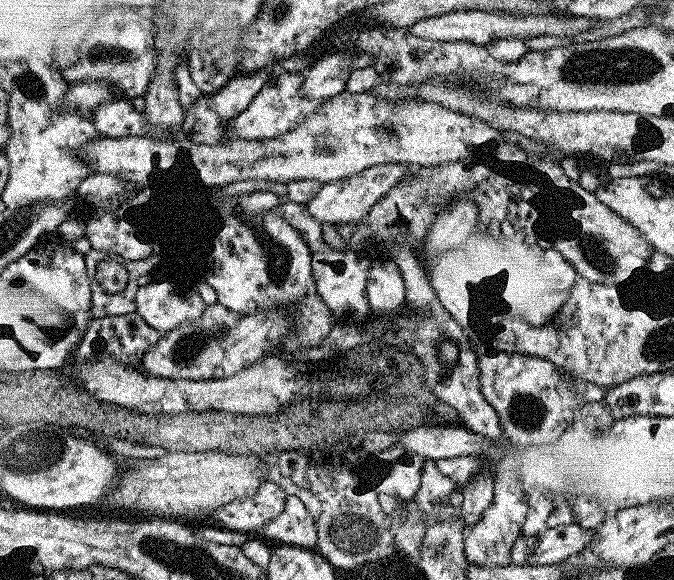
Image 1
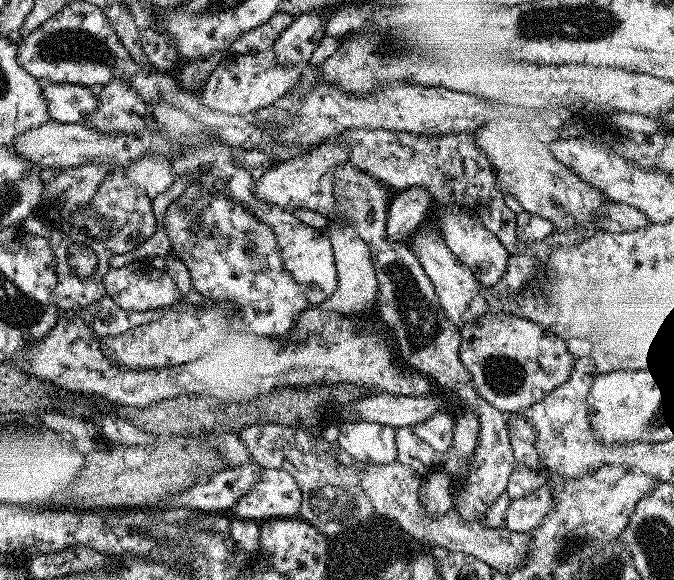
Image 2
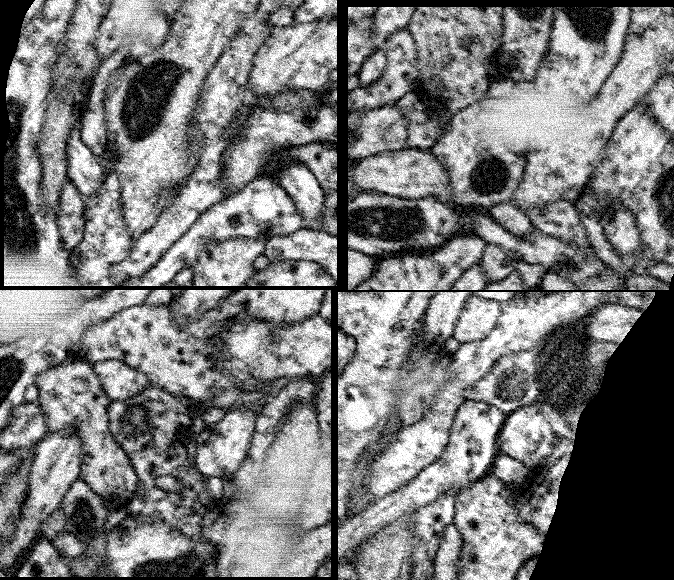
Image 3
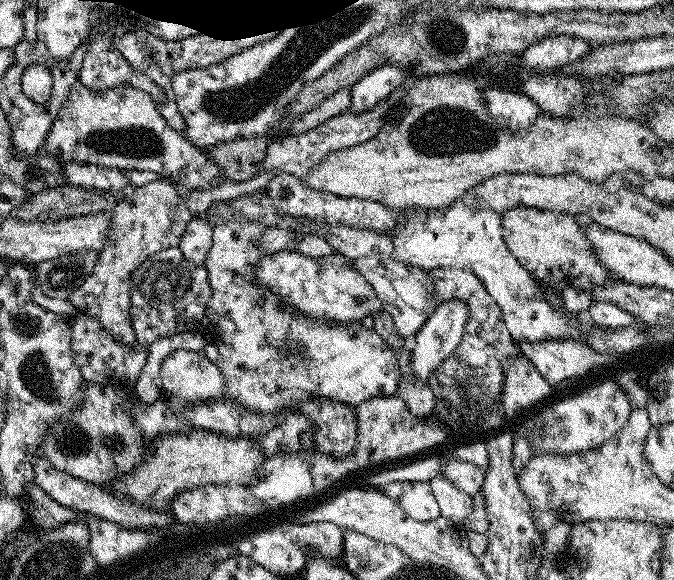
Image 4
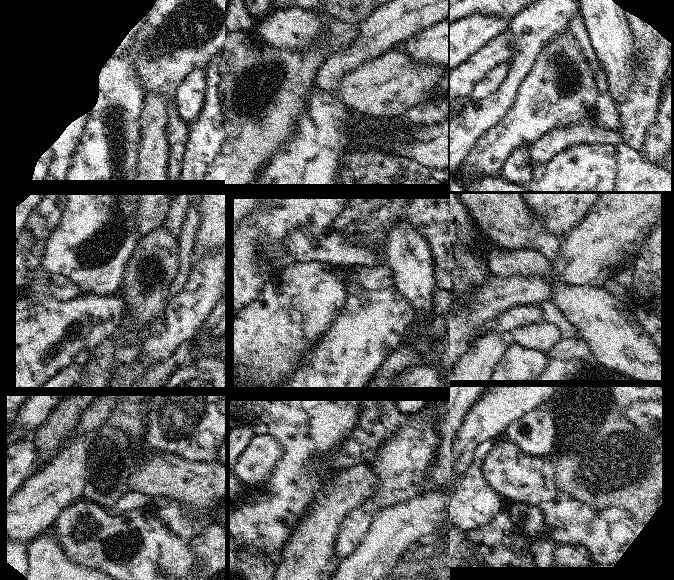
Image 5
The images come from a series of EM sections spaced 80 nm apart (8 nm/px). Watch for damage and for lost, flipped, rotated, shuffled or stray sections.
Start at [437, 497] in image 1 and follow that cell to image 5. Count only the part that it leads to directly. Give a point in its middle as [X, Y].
[544, 337]

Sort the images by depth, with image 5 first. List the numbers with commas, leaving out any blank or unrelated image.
5, 4, 3, 2, 1

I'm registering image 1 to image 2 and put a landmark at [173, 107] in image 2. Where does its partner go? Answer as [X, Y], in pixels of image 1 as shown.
[215, 126]

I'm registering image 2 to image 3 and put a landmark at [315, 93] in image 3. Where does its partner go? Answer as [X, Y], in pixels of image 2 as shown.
[491, 195]

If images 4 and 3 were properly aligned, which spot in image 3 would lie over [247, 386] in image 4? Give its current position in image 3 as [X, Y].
[256, 398]

